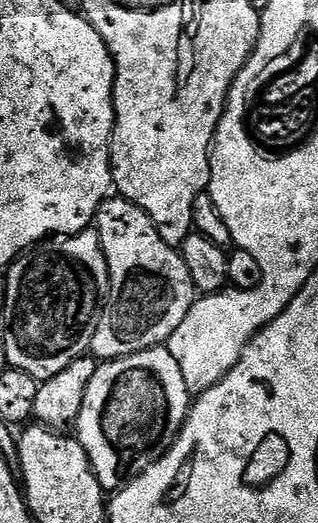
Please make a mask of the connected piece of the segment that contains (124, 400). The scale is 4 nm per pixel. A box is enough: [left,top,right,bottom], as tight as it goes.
[78,345,190,492]

